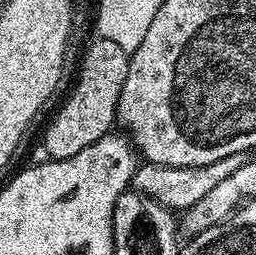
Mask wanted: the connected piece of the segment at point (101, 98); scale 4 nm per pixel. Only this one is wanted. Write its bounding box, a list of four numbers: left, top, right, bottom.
[40,37,130,161]

